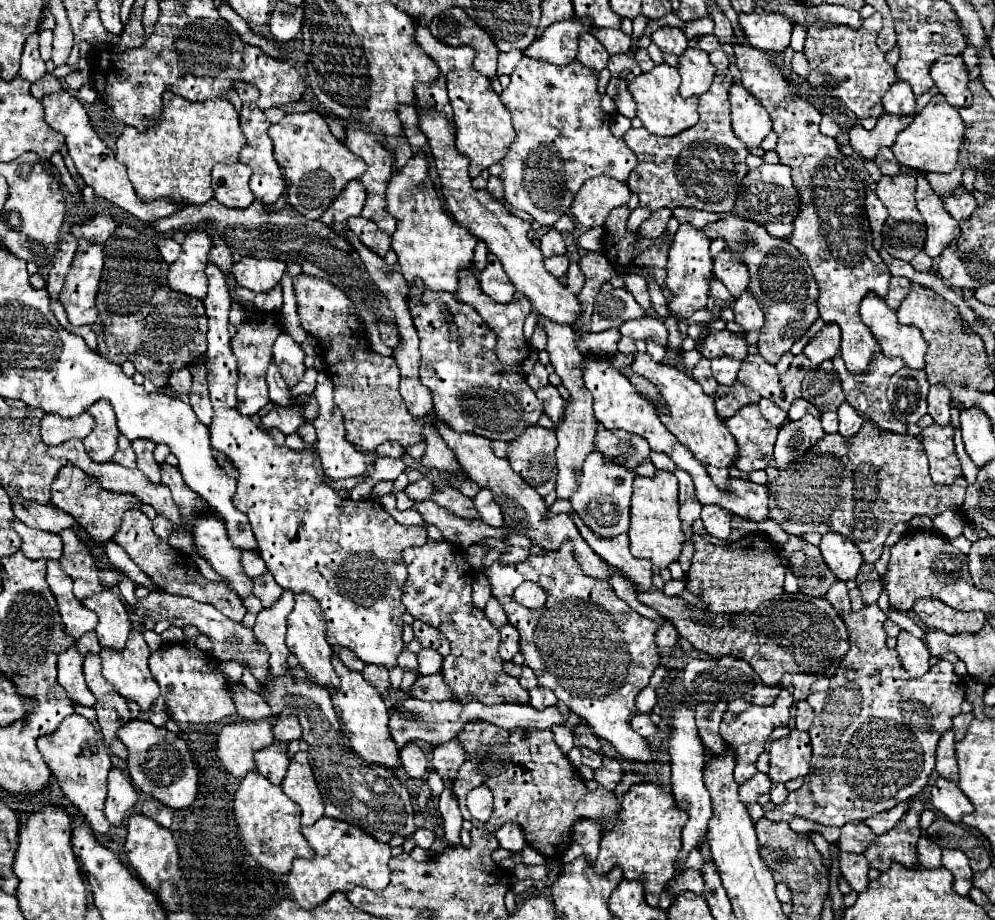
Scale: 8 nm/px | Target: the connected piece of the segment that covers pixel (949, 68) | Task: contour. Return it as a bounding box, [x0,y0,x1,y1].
[930,57,972,107]

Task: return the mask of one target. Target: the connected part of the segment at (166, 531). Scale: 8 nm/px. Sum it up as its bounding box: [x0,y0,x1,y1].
[154,515,172,541]

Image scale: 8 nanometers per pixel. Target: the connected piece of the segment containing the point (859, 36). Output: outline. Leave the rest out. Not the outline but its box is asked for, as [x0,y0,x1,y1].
[804,13,896,117]

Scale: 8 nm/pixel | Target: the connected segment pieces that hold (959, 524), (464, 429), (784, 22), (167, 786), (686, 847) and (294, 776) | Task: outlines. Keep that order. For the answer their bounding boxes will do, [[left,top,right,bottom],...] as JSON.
[[934,511,966,539],[410,285,544,441],[740,13,792,53],[116,719,198,809],[670,705,712,875],[282,761,324,825]]

